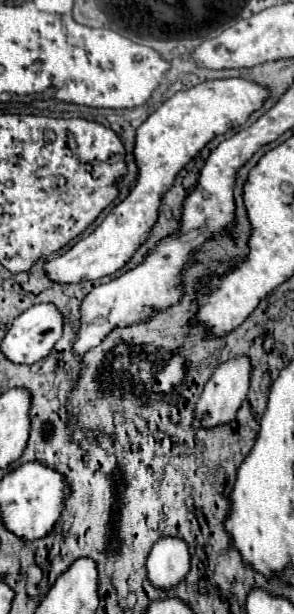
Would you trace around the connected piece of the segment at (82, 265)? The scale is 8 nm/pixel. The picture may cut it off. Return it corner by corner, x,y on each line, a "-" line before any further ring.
240,77
206,81
170,97
136,131
134,157
140,167
136,187
88,237
80,239
64,255
48,261
44,265
46,275
56,283
78,283
114,275
118,269
122,269
148,239
158,219
160,201
164,193
172,189
176,175
184,169
184,165
192,161
212,137
246,123
246,119
258,111
268,97
268,87

